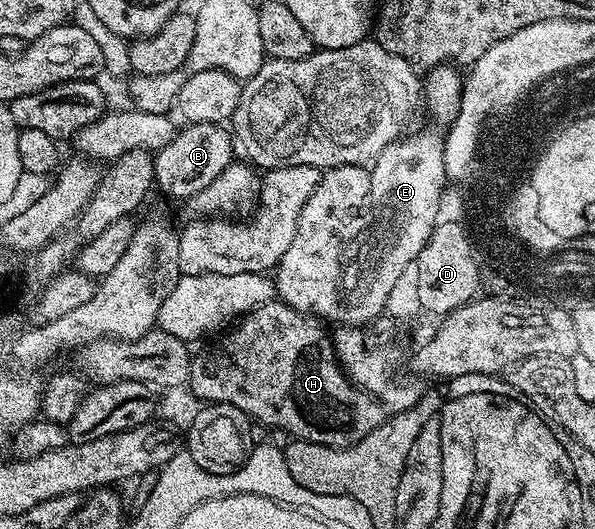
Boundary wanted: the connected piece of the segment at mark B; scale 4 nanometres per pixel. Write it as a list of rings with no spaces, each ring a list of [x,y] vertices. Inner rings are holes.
[[[201,122],[200,124],[188,123],[183,127],[180,127],[174,138],[164,148],[158,149],[153,156],[155,162],[154,183],[161,191],[176,196],[180,202],[205,190],[205,186],[209,186],[209,182],[213,182],[213,178],[217,178],[233,163],[234,156],[231,155],[234,154],[235,148],[237,152],[236,141],[233,139],[232,133],[230,136],[226,132],[223,124]]]

